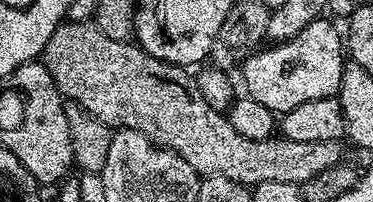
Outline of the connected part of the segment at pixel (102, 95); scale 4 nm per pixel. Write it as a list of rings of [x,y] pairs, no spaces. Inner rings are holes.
[[[64,22],[43,47],[41,63],[47,67],[53,82],[64,101],[80,104],[93,118],[108,128],[128,128],[145,134],[160,148],[176,152],[200,177],[220,176],[238,184],[254,186],[261,182],[289,182],[302,185],[309,178],[317,178],[321,170],[329,170],[344,159],[343,144],[339,142],[293,142],[282,138],[254,140],[241,138],[233,130],[230,119],[224,113],[213,110],[205,102],[192,73],[178,64],[153,58],[139,47],[138,43],[105,38],[101,30],[91,22]]]

